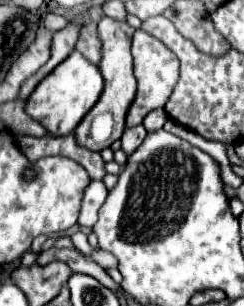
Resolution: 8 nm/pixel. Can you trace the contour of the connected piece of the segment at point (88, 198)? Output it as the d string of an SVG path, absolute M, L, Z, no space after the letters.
M91 181L85 189L83 201L81 201L81 213L79 213L79 225L81 227L93 227L95 219L99 215L99 209L103 205L103 199L107 197L107 189L103 181Z

